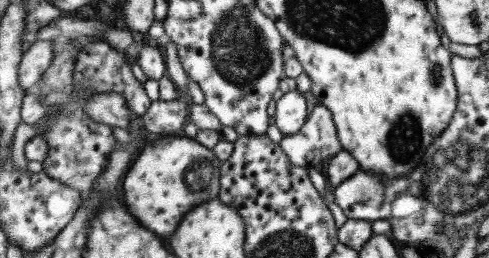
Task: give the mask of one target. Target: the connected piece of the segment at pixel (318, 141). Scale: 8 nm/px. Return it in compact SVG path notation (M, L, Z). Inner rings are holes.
M313 102L302 129L295 135L283 135L280 144L294 164L313 169L320 167L324 157L332 157L342 150L330 111L317 102Z

